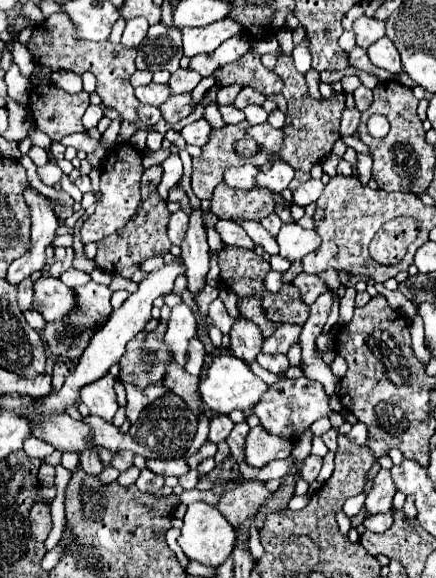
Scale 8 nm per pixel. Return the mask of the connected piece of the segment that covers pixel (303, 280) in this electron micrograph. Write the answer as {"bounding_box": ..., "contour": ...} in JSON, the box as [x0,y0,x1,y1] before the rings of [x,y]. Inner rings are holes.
{"bounding_box":[292,273,328,305],"contour":[[[308,273],[296,275],[292,279],[292,285],[300,291],[300,297],[302,297],[302,301],[306,305],[312,305],[320,293],[328,291],[326,285],[324,285],[324,281],[318,275],[308,275]]]}

